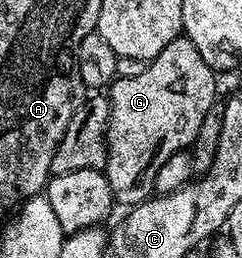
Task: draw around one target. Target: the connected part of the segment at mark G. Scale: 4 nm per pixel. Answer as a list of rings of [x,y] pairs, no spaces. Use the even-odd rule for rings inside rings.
[[[180,35],[161,51],[141,71],[141,75],[133,78],[116,76],[109,86],[109,123],[107,124],[107,182],[111,188],[111,196],[123,207],[134,207],[148,200],[155,193],[157,170],[165,167],[169,155],[184,152],[195,141],[197,130],[201,127],[201,119],[212,112],[215,101],[216,70],[201,59],[201,51],[193,47],[186,35]]]

